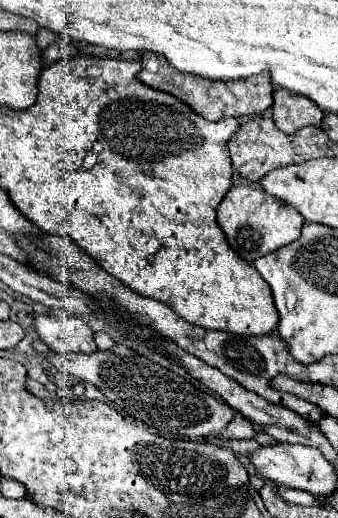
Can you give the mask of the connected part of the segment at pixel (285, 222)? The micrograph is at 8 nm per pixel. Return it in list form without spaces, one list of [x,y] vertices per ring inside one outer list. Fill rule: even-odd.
[[[245,184],[231,186],[231,190],[225,194],[217,208],[217,220],[219,226],[225,230],[231,248],[247,262],[253,262],[255,258],[293,242],[293,238],[299,236],[299,230],[303,226],[303,216],[293,210],[293,206],[277,200],[263,188]]]

